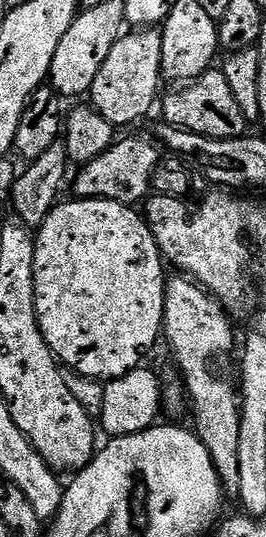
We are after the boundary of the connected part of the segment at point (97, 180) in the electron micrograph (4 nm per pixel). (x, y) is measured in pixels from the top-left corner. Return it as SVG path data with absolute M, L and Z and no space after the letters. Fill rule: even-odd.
M132 135L129 139L123 139L113 143L110 149L106 149L106 153L102 153L102 157L96 157L94 161L83 164L77 170L80 171L77 175L75 172L75 198L105 199L129 205L143 204L149 198L153 190L152 179L162 162L161 148L151 138L139 139L138 136Z

